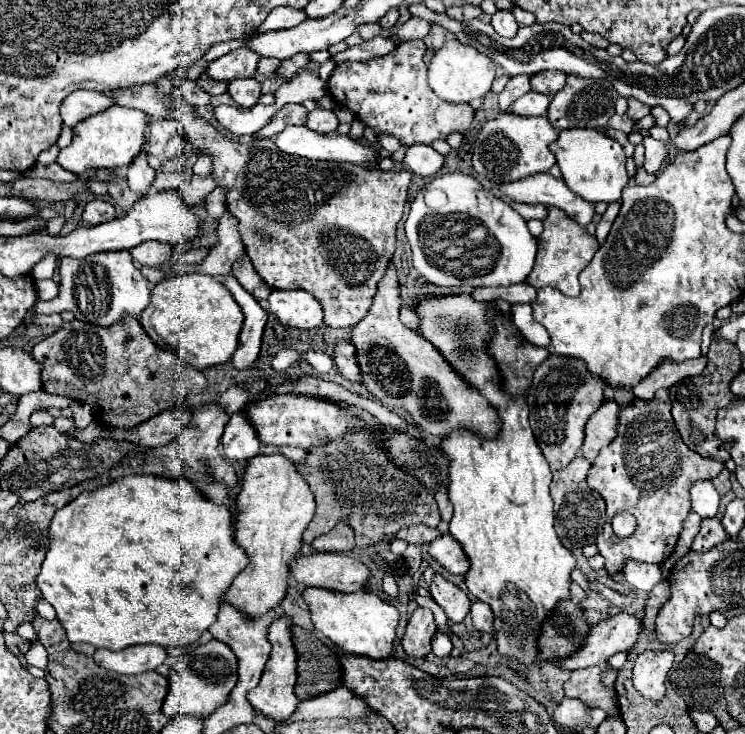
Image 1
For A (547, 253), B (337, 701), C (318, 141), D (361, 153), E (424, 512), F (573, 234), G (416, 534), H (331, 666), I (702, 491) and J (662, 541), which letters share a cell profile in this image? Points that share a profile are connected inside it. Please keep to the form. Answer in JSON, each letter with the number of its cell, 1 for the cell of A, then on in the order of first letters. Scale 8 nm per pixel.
{"A":1,"B":2,"C":3,"D":3,"E":4,"F":1,"G":5,"H":6,"I":7,"J":8}

